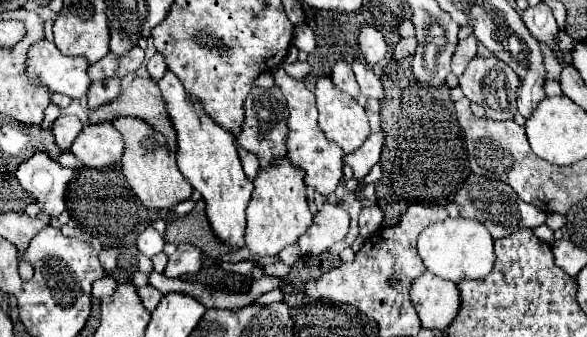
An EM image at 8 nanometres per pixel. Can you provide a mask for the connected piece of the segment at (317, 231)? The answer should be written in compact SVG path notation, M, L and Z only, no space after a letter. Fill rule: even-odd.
M324 201L324 205L314 215L312 225L298 241L302 255L320 255L322 251L328 251L334 243L342 241L348 235L348 227L350 227L350 215L338 209L336 205ZM326 207L332 211L322 213L322 209Z

